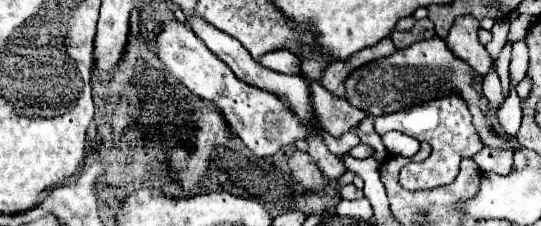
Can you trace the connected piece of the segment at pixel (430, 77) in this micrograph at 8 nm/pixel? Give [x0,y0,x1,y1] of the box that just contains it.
[346,36,514,150]

